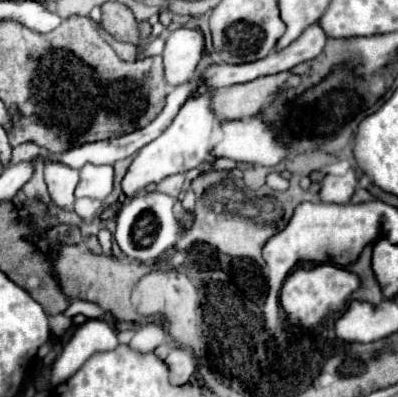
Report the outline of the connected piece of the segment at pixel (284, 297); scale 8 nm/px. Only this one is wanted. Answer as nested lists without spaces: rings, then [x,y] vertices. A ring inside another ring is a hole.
[[[321,264],[311,270],[295,270],[281,288],[281,306],[285,308],[291,322],[299,322],[307,328],[315,328],[323,318],[333,316],[345,308],[345,302],[349,300],[351,292],[359,288],[359,278],[345,270],[345,268],[333,268],[331,264]]]

